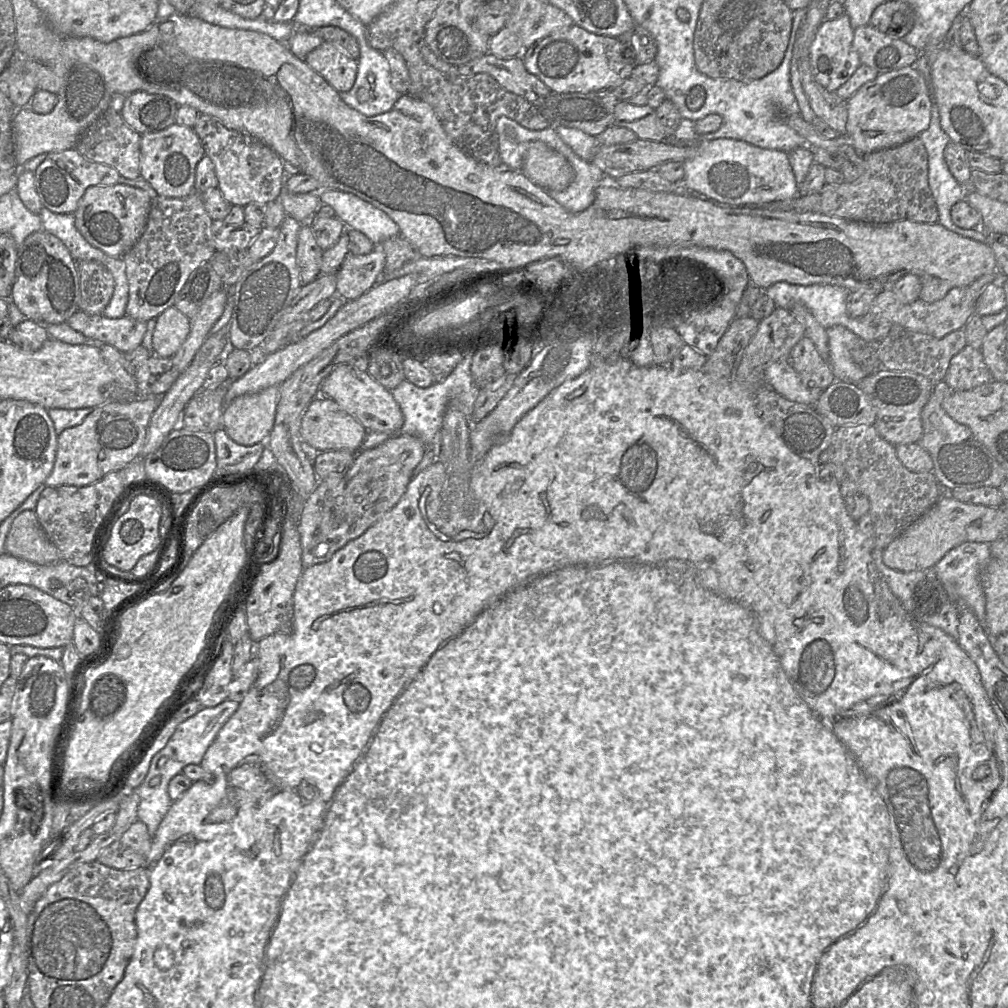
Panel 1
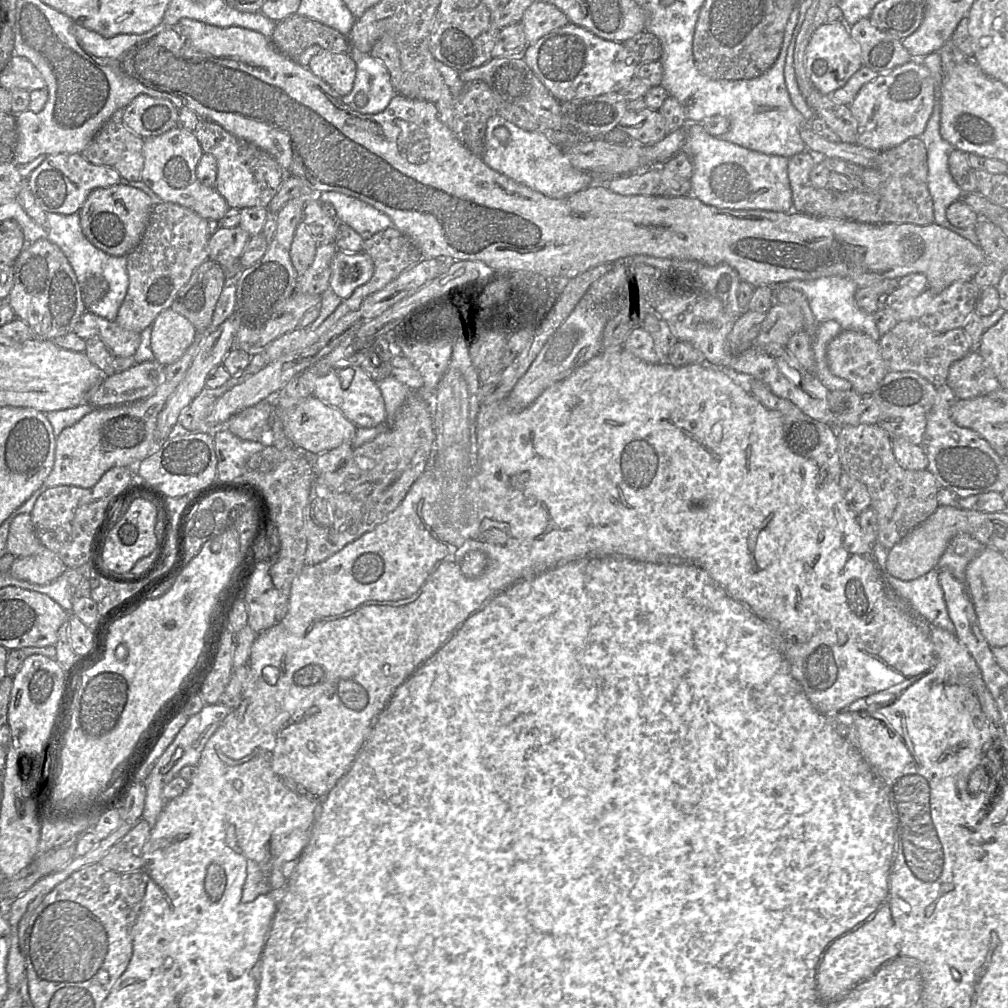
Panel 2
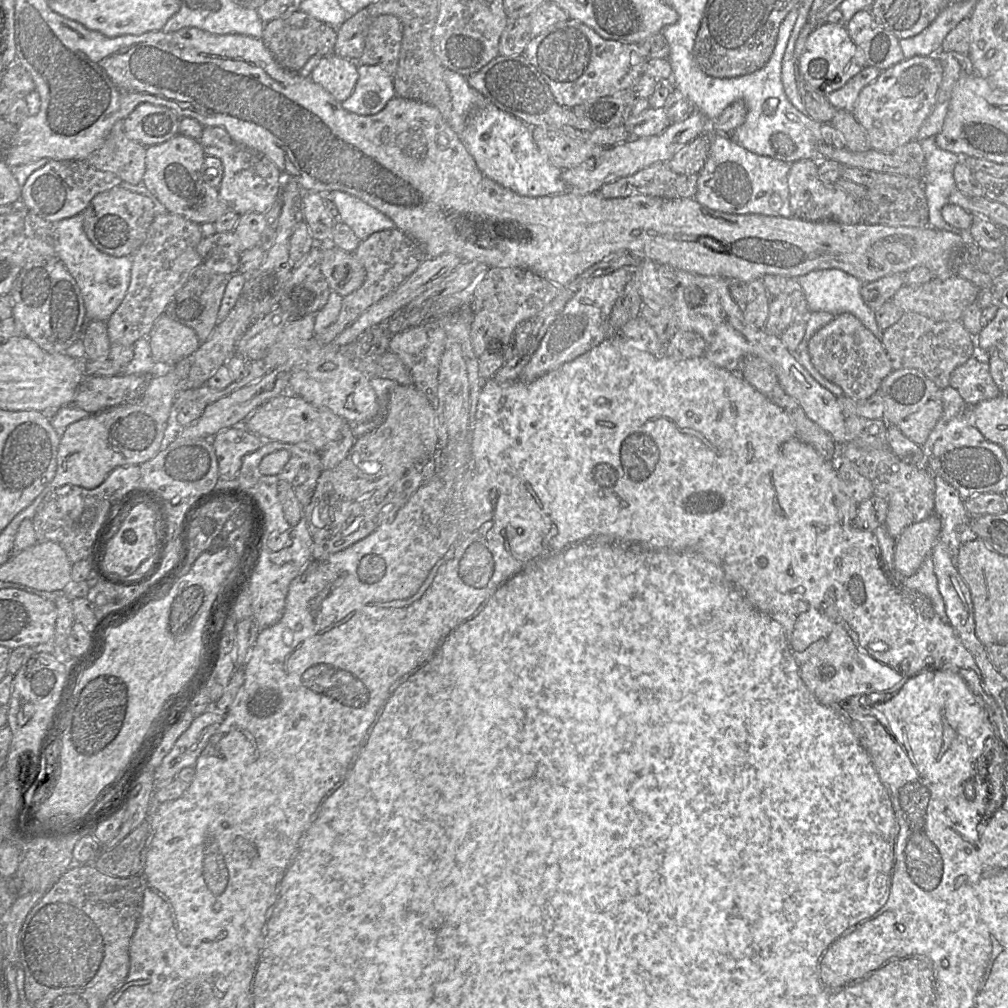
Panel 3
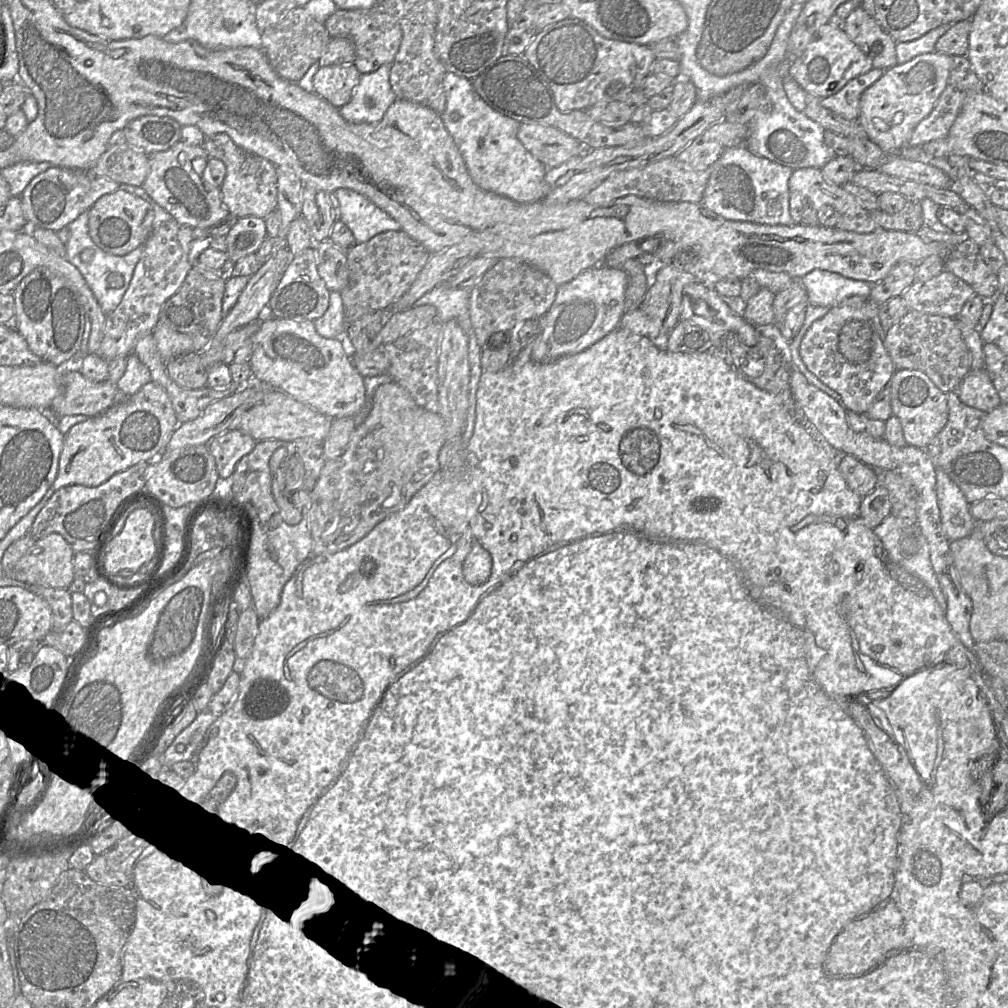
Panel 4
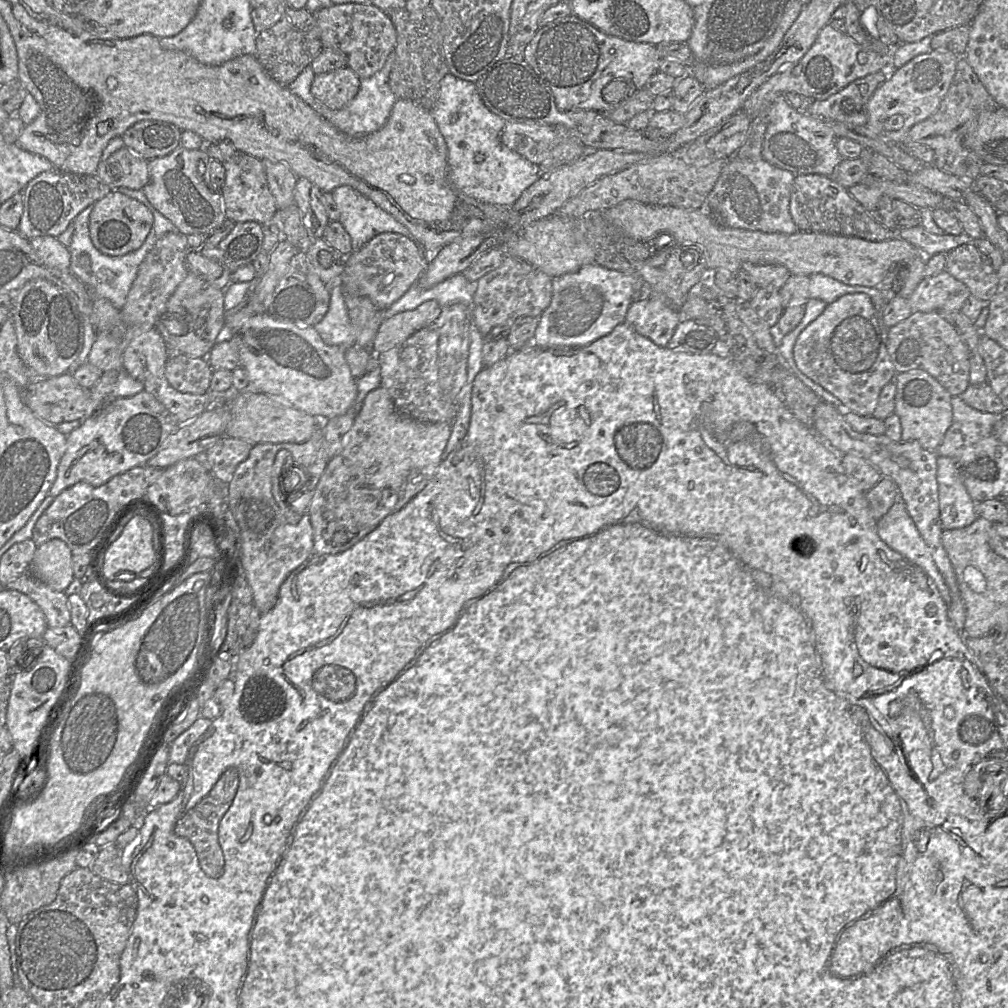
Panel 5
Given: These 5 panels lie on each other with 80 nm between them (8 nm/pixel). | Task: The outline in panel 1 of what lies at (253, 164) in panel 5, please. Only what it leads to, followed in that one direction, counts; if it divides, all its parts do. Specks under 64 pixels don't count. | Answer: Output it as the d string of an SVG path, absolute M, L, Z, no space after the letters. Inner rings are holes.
M199 114L192 128L214 164L218 188L231 205L244 207L251 202L269 203L280 195L285 162L273 149L244 132L226 128L208 114Z

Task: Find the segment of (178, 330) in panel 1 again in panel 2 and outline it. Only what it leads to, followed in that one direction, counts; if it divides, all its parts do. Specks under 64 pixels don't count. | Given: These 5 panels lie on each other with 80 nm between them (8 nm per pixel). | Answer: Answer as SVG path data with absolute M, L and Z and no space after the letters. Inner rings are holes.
M171 308L160 312L151 327L151 350L155 360L163 366L176 362L195 336L196 329L187 318Z

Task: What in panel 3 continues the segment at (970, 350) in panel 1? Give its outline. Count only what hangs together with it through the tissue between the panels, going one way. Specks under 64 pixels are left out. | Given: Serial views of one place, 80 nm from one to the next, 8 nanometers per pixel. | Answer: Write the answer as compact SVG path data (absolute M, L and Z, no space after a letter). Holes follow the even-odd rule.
M974 356L953 370L949 386L969 405L993 399L1000 394L991 377L988 362L978 360Z

